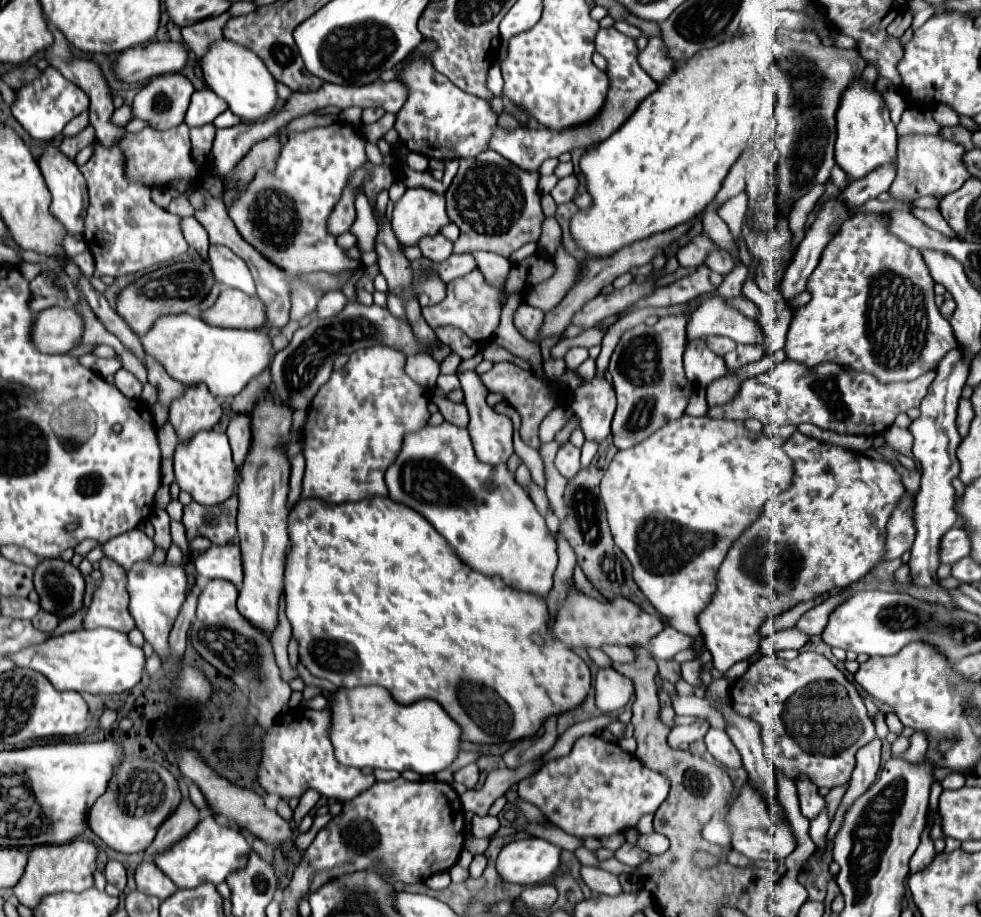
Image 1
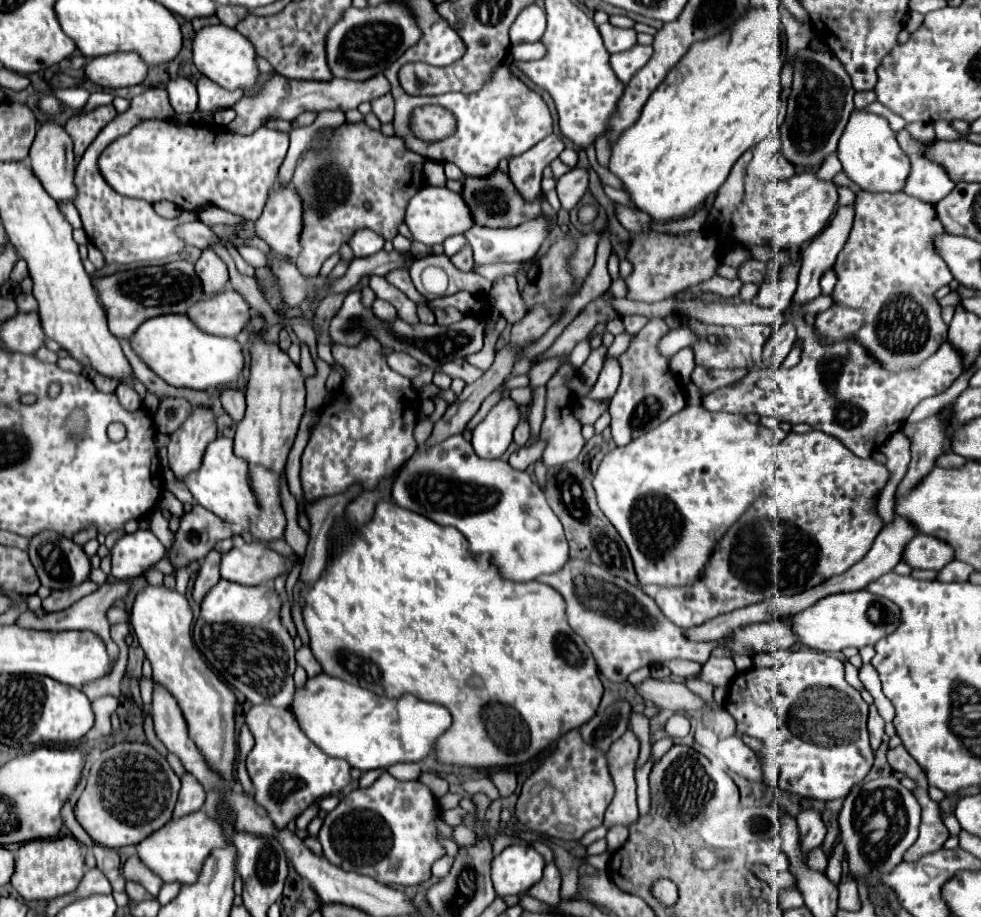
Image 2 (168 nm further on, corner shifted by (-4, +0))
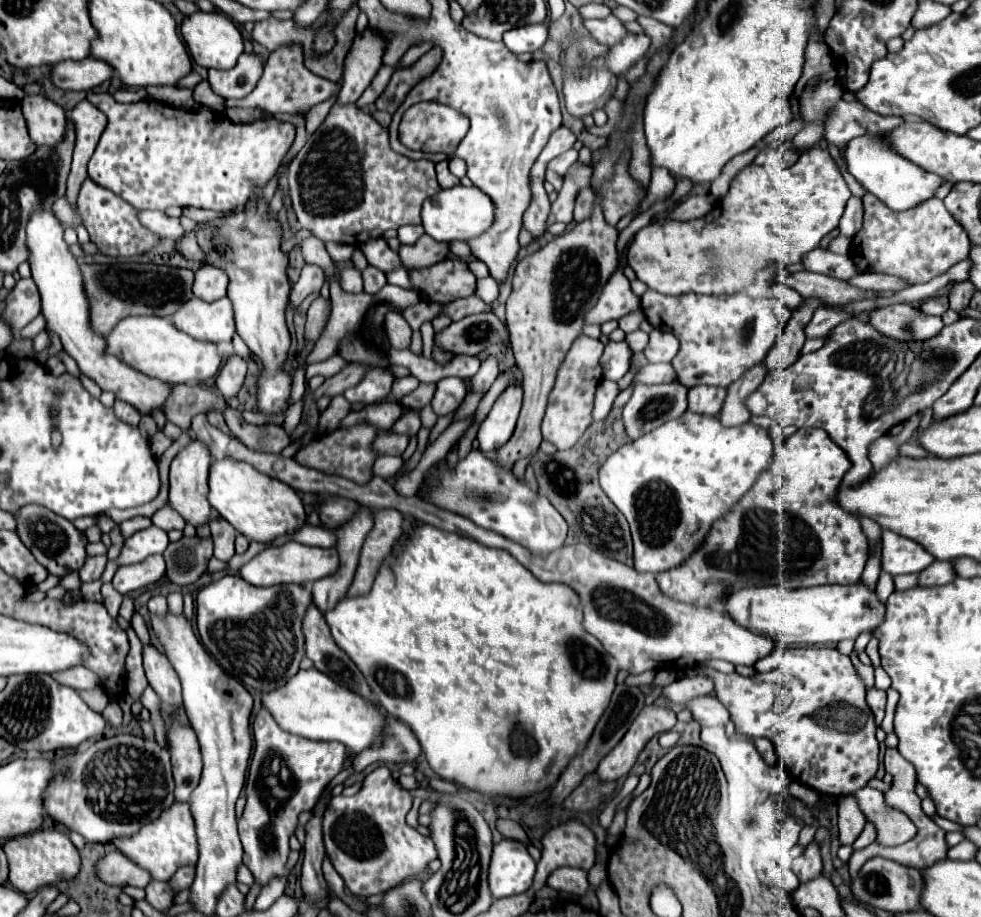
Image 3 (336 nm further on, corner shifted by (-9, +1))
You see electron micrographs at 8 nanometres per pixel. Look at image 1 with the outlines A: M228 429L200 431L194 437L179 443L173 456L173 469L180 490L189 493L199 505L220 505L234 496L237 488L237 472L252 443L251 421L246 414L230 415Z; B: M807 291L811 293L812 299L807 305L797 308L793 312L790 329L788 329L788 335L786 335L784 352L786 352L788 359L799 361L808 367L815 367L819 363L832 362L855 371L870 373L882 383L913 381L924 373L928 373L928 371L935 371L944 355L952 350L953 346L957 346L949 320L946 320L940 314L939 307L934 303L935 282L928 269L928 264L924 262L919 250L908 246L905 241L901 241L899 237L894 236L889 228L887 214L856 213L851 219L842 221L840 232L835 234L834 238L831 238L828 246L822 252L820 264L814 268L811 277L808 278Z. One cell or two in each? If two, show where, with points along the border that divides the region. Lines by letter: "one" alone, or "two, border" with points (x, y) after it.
A: two, border (224, 430), (232, 459), (238, 468)
B: one

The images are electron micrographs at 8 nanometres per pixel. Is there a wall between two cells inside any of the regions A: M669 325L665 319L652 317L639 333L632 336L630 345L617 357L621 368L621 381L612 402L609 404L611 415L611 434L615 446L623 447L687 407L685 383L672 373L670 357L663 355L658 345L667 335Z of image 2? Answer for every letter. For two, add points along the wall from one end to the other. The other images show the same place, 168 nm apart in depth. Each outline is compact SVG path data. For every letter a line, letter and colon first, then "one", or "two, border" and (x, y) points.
A: one

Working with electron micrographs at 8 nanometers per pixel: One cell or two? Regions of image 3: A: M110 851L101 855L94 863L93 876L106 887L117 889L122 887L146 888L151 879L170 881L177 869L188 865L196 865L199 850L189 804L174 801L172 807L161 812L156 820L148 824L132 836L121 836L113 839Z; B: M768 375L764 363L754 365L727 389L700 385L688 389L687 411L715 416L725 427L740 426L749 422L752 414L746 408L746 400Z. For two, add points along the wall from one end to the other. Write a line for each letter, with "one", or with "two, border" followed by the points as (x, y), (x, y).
A: two, border (113, 848), (115, 847), (142, 867), (152, 878)
B: two, border (726, 389), (722, 406), (716, 417)

